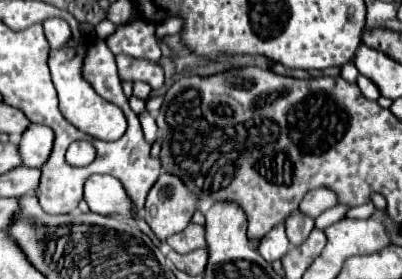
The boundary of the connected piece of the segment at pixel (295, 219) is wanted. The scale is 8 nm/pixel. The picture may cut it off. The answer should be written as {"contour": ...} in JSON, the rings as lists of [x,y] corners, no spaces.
{"contour":[[[297,210],[287,218],[285,224],[287,224],[287,238],[289,238],[289,242],[291,242],[293,248],[301,246],[307,240],[307,236],[311,234],[311,230],[315,228],[313,220],[307,218],[307,216],[303,216],[303,214],[299,214]]]}

